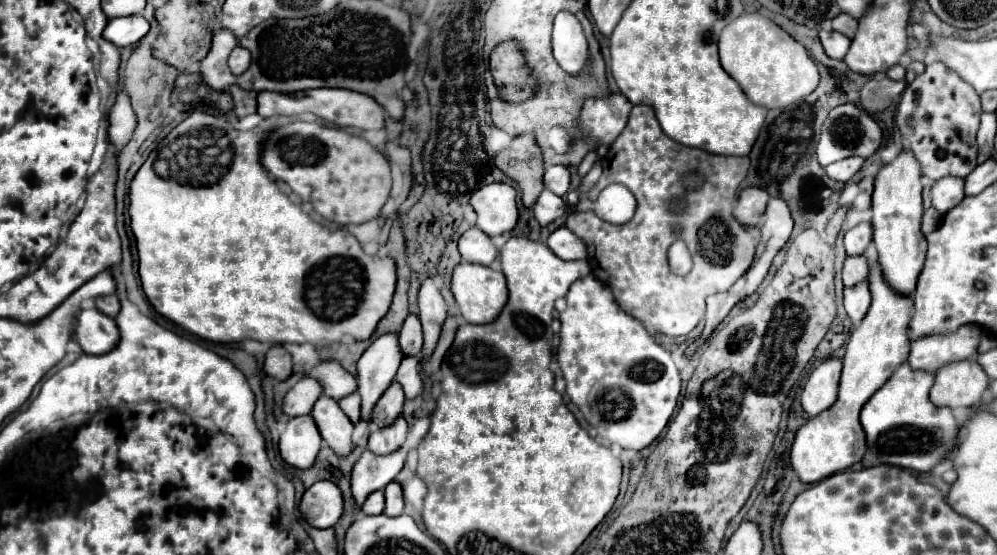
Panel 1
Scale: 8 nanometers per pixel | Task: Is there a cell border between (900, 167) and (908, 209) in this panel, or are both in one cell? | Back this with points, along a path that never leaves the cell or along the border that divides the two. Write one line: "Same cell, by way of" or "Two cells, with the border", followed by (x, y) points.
Same cell, by way of (903, 187)

